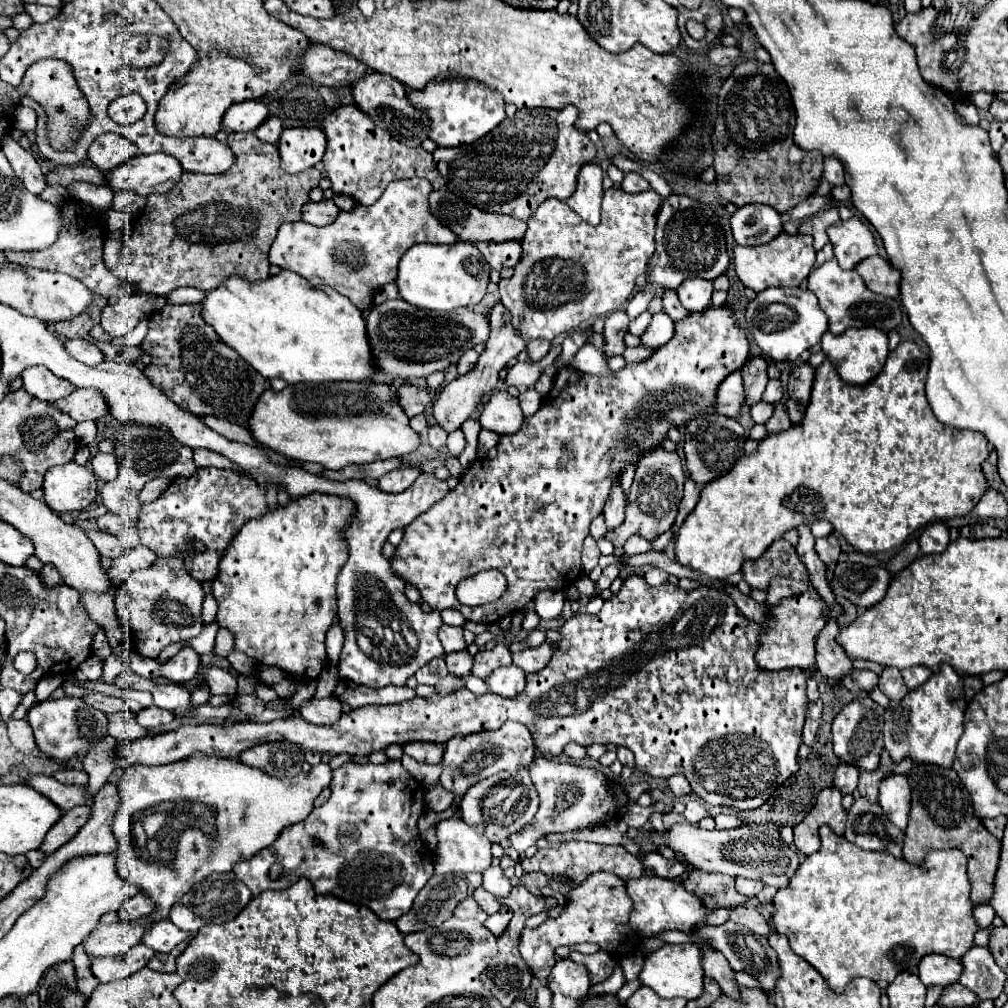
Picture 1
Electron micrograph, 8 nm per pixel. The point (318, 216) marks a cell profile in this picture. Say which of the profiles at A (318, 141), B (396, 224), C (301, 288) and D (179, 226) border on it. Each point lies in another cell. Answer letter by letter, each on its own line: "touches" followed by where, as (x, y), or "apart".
A: apart
B: touches (320, 224)
C: apart
D: touches (303, 208)

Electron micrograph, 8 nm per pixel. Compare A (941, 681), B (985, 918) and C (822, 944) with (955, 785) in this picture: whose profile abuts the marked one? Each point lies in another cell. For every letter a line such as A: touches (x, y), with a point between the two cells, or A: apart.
A: touches (931, 765)
B: touches (981, 903)
C: touches (948, 849)

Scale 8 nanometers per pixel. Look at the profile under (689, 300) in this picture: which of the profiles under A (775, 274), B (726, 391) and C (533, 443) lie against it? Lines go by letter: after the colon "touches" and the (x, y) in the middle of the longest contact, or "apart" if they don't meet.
A: apart
B: apart
C: touches (701, 311)

